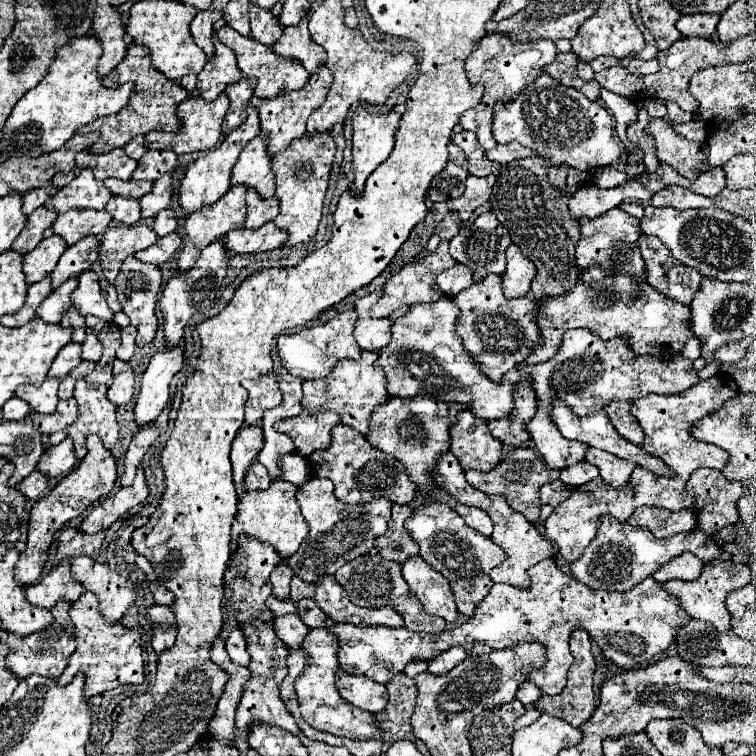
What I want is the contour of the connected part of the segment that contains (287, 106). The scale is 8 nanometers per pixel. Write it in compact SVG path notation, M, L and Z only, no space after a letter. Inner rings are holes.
M323 65L323 69L319 69L317 77L309 77L307 85L295 93L285 93L279 97L273 97L271 101L259 101L257 97L251 99L251 105L255 105L255 109L259 111L259 121L261 121L261 135L267 137L267 153L269 157L279 155L281 151L287 149L287 145L305 135L305 123L309 119L309 115L319 109L329 93L329 85L331 85L331 75L329 69Z

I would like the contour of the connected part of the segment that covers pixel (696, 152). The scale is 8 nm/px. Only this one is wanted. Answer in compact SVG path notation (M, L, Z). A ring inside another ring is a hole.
M653 119L647 127L647 133L655 137L657 159L671 165L683 177L695 177L697 171L709 169L707 163L707 145L695 145L687 141L665 119Z

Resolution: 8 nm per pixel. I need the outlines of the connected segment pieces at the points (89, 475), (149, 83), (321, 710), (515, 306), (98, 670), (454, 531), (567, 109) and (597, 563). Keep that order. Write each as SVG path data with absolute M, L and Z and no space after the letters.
M89 435L87 437L87 455L79 463L79 467L73 469L67 477L63 477L55 485L55 489L49 495L41 497L33 505L33 509L31 509L29 533L27 533L27 549L21 553L19 561L17 561L17 567L15 567L15 581L21 587L33 585L39 579L39 575L43 571L43 565L47 561L49 545L53 541L55 531L59 531L71 519L83 515L101 497L107 497L111 493L115 481L117 481L117 463L115 463L115 457L103 447L103 443L101 443L101 439L97 435Z
M129 45L125 59L103 77L103 85L107 88L123 85L123 83L135 83L135 89L129 97L129 103L117 113L117 115L109 115L103 117L99 121L93 121L89 125L85 125L83 129L79 129L81 133L89 133L89 131L99 131L99 139L89 147L91 153L107 153L111 149L123 147L129 139L133 139L135 135L145 135L149 131L177 131L179 129L179 117L175 115L175 109L179 107L181 101L187 99L187 91L183 87L179 87L175 81L167 81L159 71L153 69L151 65L151 55L147 53L147 47L141 45Z
M313 629L303 639L301 647L309 657L309 663L305 665L303 673L295 679L295 693L297 693L297 701L299 701L303 719L311 727L337 735L337 737L347 737L347 739L381 737L381 731L379 731L375 719L371 717L371 713L361 711L359 707L343 701L343 697L339 697L339 691L335 689L335 671L339 667L335 635L329 633L327 629Z
M487 275L481 283L475 283L457 297L453 297L453 301L461 309L455 331L461 337L465 351L473 357L475 363L479 363L483 375L493 383L501 383L507 371L511 371L515 365L529 357L531 345L541 341L539 327L533 319L537 317L535 301L527 297L505 299L499 275Z
M83 593L79 601L75 601L69 609L69 617L75 625L77 649L69 657L69 665L63 675L57 679L59 685L69 685L77 673L85 675L83 697L91 699L93 695L101 695L119 685L139 685L143 683L143 651L141 651L141 635L133 629L123 627L121 623L107 625L103 617L99 617L99 603L93 593Z
M427 501L415 507L413 515L405 521L405 529L419 543L419 555L449 581L459 613L473 617L475 607L493 587L493 581L487 573L503 563L503 549L499 549L499 545L495 545L489 537L467 527L465 521L447 503L439 501Z
M541 73L519 97L509 103L497 103L493 115L493 135L497 143L519 141L523 147L553 161L553 165L567 163L569 167L589 171L591 167L605 167L619 163L625 155L625 145L613 135L613 121L605 107L589 101L581 91L557 83L547 73Z
M603 517L597 529L597 537L591 541L591 545L585 549L579 561L571 563L571 573L577 581L593 587L593 589L605 589L605 591L629 591L635 585L639 585L645 577L653 575L655 569L671 561L683 551L695 553L701 561L711 561L721 555L721 547L713 537L707 537L703 531L695 533L679 533L669 539L657 539L649 529L633 527L629 523L619 523L615 517Z

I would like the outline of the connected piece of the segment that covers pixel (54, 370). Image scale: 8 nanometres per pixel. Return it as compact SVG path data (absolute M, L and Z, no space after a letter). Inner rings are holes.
M75 343L65 345L55 357L55 361L53 361L51 369L49 369L49 377L63 379L71 369L75 369L75 365L81 363L79 361L79 349L81 349L81 345L75 345Z

